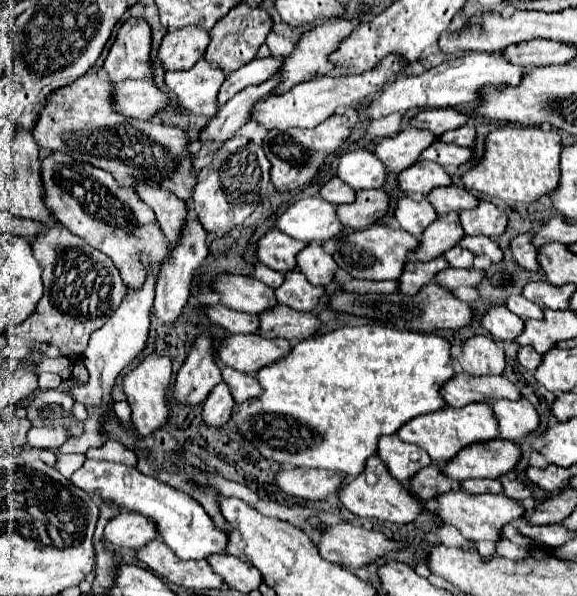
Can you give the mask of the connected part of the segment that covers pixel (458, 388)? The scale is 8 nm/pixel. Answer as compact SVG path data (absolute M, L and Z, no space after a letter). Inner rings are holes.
M454 373L440 389L442 399L450 407L464 407L472 401L486 401L488 397L518 399L520 393L504 375L466 375Z

